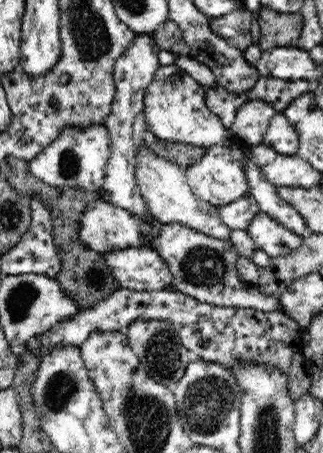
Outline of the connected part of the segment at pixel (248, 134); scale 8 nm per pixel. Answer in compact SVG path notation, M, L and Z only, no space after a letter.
M250 100L236 110L236 118L229 128L230 138L239 145L260 145L271 118L278 110L262 100Z

